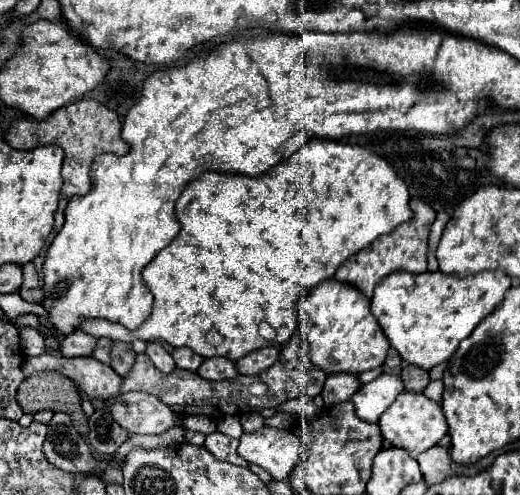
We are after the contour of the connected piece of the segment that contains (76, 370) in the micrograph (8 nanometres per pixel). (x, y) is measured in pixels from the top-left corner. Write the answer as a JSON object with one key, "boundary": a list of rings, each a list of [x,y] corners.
{"boundary":[[[42,354],[26,356],[22,366],[26,376],[44,370],[60,372],[62,376],[70,378],[78,386],[78,390],[90,400],[98,398],[106,402],[108,398],[116,398],[122,386],[122,378],[108,364],[102,364],[96,358],[58,358],[52,354]]]}

